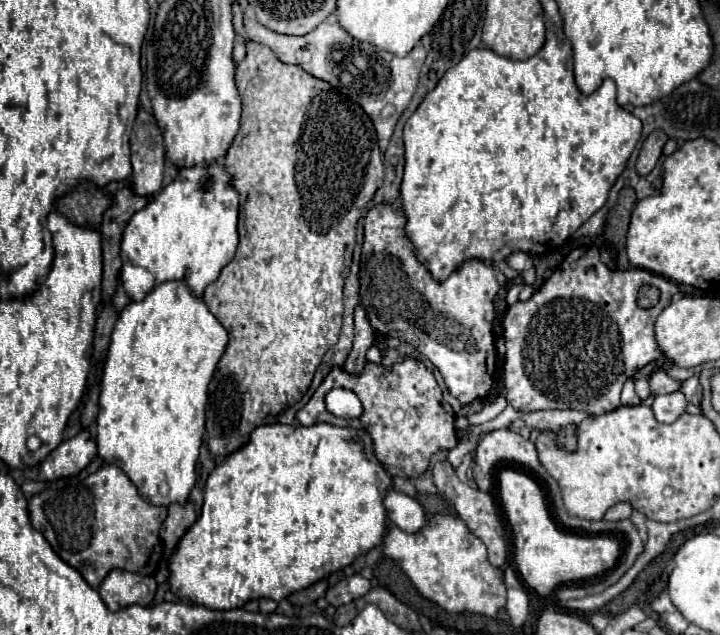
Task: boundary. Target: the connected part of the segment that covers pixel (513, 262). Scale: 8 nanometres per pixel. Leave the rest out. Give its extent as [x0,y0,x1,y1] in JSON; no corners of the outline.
[507,252,533,270]

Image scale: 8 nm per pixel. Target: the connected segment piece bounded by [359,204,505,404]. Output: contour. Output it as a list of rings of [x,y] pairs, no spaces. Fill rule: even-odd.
[[[373,206],[365,216],[365,242],[361,258],[361,304],[367,310],[371,326],[383,336],[395,336],[411,344],[417,352],[427,356],[441,372],[451,396],[461,404],[471,404],[477,398],[485,398],[495,392],[497,372],[497,348],[493,340],[495,306],[493,298],[505,284],[503,272],[483,260],[467,260],[447,282],[435,282],[425,266],[415,258],[415,248],[405,236],[405,216],[391,206]]]

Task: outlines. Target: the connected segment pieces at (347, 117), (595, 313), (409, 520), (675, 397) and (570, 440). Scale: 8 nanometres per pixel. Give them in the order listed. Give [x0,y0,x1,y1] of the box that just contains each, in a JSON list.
[[203,42,383,460],[503,247,679,416],[383,490,427,534],[653,392,687,424],[555,424,577,452]]

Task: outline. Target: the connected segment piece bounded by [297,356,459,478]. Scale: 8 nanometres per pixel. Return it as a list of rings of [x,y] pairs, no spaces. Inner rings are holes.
[[[403,356],[401,362],[385,368],[383,364],[365,362],[359,374],[349,374],[341,366],[335,366],[311,400],[297,412],[297,422],[303,426],[313,426],[317,422],[329,422],[335,426],[365,428],[375,446],[375,454],[385,464],[391,476],[421,478],[429,466],[431,454],[439,450],[451,450],[459,444],[455,432],[455,412],[449,402],[443,400],[443,392],[431,370],[413,356]],[[333,388],[347,388],[357,394],[363,404],[361,418],[347,420],[337,418],[325,408],[325,394]]]

